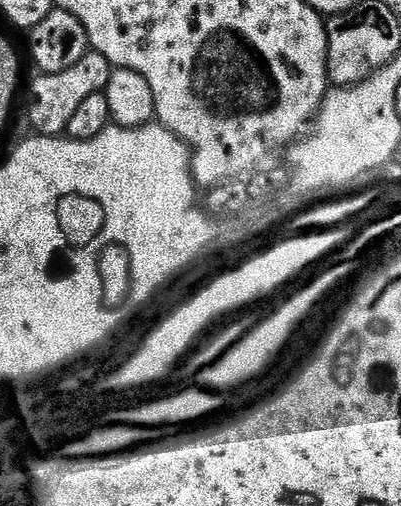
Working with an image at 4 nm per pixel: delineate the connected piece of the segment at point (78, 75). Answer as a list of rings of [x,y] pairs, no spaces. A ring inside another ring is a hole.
[[[88,51],[73,63],[73,67],[65,67],[65,71],[56,73],[39,73],[31,85],[31,94],[27,97],[27,117],[36,134],[44,137],[58,137],[66,134],[69,119],[77,111],[79,104],[88,95],[97,95],[106,90],[113,67],[105,55]]]

